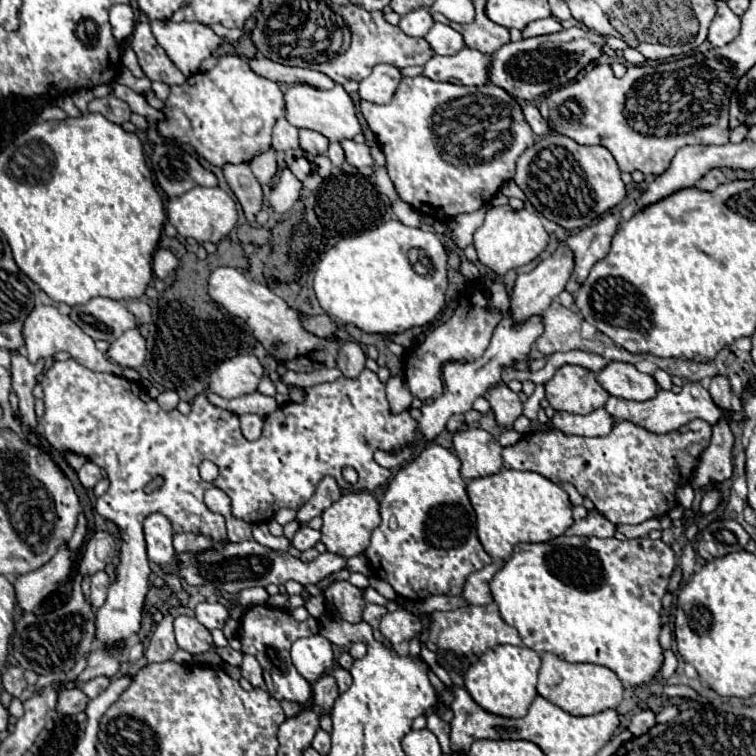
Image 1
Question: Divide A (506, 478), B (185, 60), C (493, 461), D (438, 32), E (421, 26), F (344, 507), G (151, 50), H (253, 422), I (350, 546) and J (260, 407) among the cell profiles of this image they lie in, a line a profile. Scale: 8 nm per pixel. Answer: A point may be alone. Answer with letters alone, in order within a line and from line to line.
A
B
C
D
E
F I
G
H
J

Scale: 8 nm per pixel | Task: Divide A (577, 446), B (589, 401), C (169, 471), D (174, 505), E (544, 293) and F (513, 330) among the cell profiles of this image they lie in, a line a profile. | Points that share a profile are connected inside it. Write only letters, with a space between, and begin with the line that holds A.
A
B
C D
E
F

